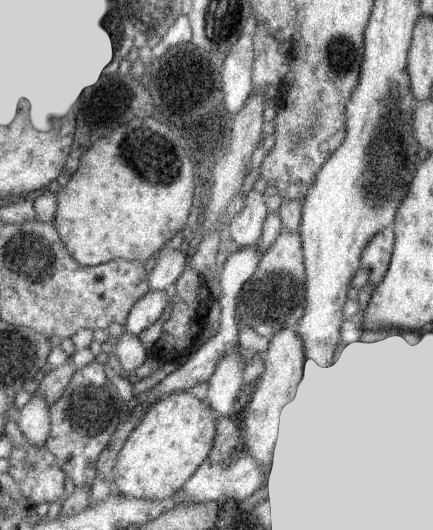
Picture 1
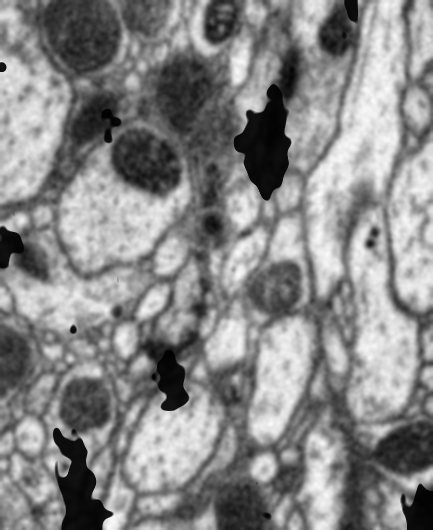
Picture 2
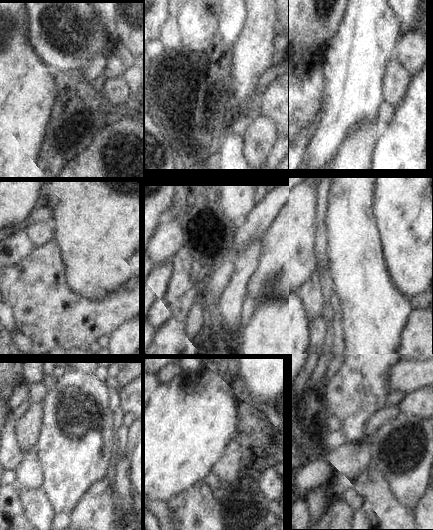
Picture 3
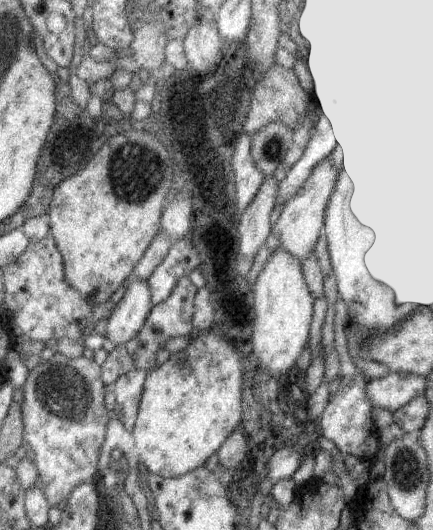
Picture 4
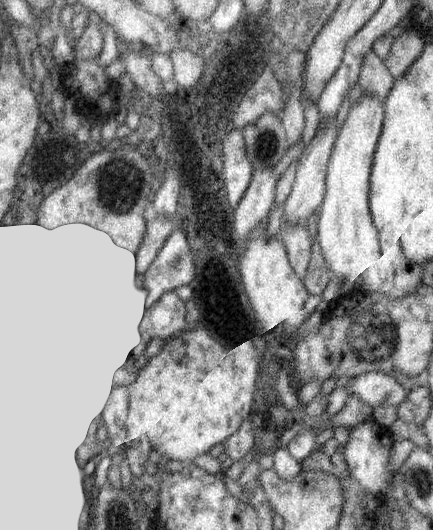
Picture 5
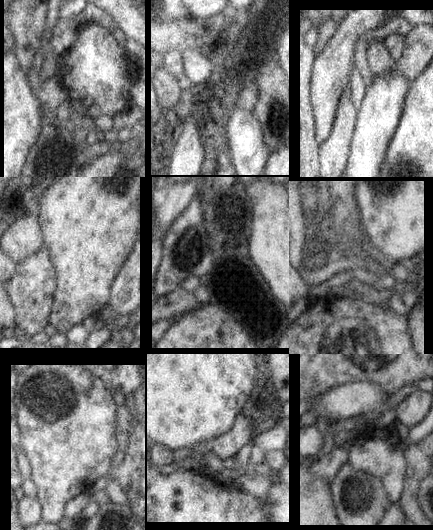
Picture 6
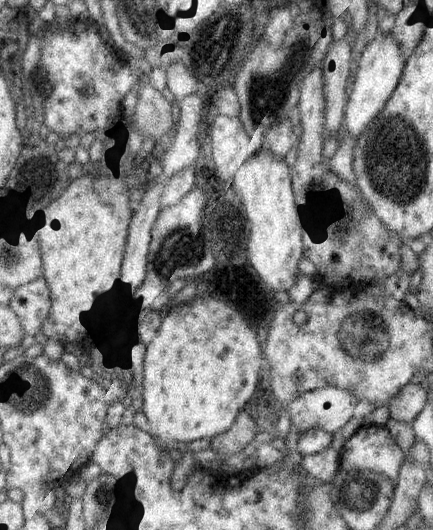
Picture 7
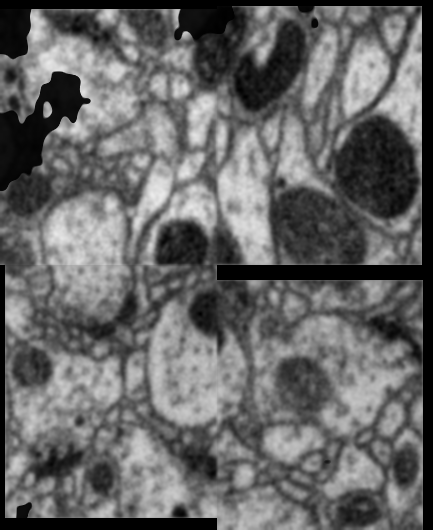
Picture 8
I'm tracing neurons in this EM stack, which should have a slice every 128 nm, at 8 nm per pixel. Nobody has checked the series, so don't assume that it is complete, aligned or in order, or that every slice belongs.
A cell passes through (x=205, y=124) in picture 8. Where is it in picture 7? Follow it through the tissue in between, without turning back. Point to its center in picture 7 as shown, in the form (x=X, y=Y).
(x=185, y=148)

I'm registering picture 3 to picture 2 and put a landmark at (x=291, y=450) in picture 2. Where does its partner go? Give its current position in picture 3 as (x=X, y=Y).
(x=301, y=455)

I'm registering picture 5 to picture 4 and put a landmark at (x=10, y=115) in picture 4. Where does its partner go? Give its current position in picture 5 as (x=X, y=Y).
(x=1, y=123)

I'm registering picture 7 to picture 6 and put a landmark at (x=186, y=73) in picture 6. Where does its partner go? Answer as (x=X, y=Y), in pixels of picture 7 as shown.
(x=175, y=82)

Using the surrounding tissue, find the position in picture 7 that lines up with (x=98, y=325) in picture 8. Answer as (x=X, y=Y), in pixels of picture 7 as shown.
(x=88, y=345)

